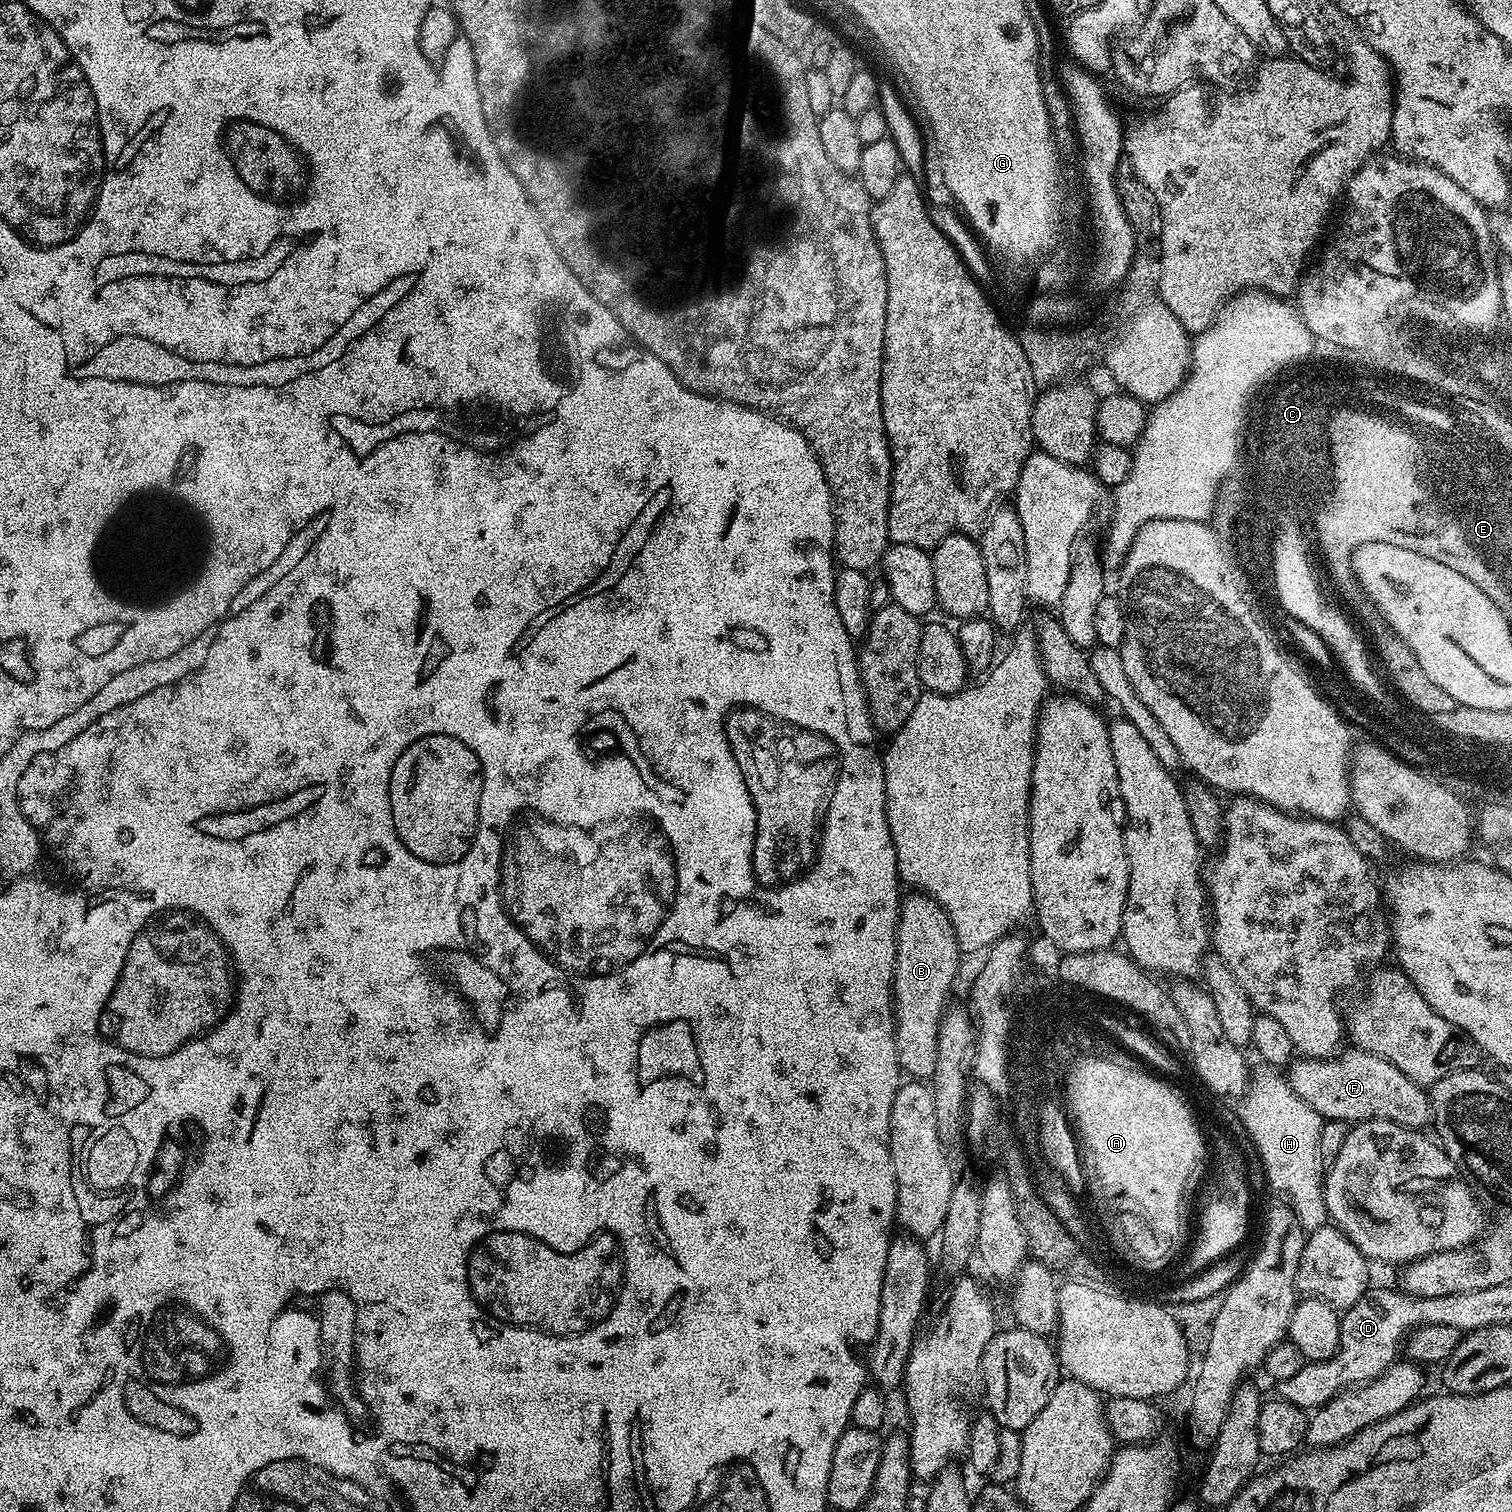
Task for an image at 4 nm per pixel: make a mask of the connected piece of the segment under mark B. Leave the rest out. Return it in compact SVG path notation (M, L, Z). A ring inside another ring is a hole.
M919 890L908 895L901 899L900 916L896 920L896 957L892 975L896 1057L909 1077L931 1078L936 1073L940 1020L950 1004L948 995L956 984L962 953L954 926L940 903Z

